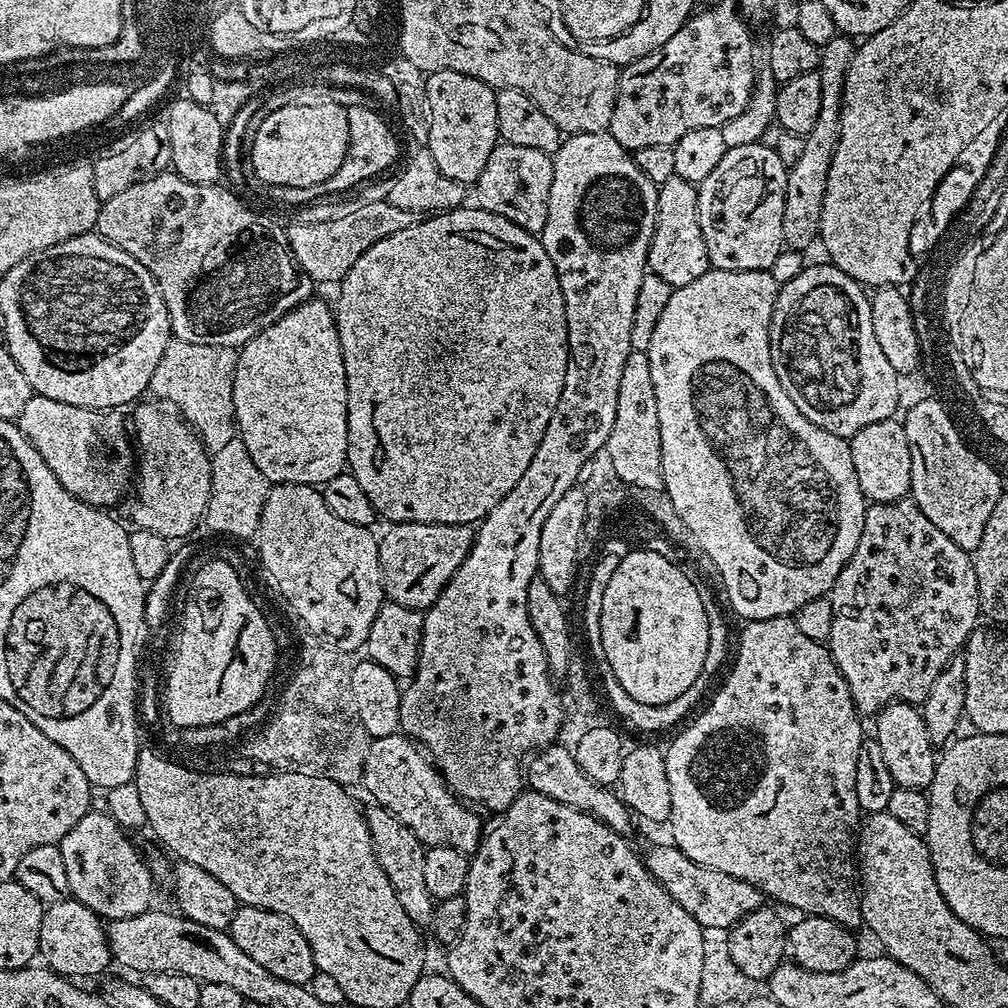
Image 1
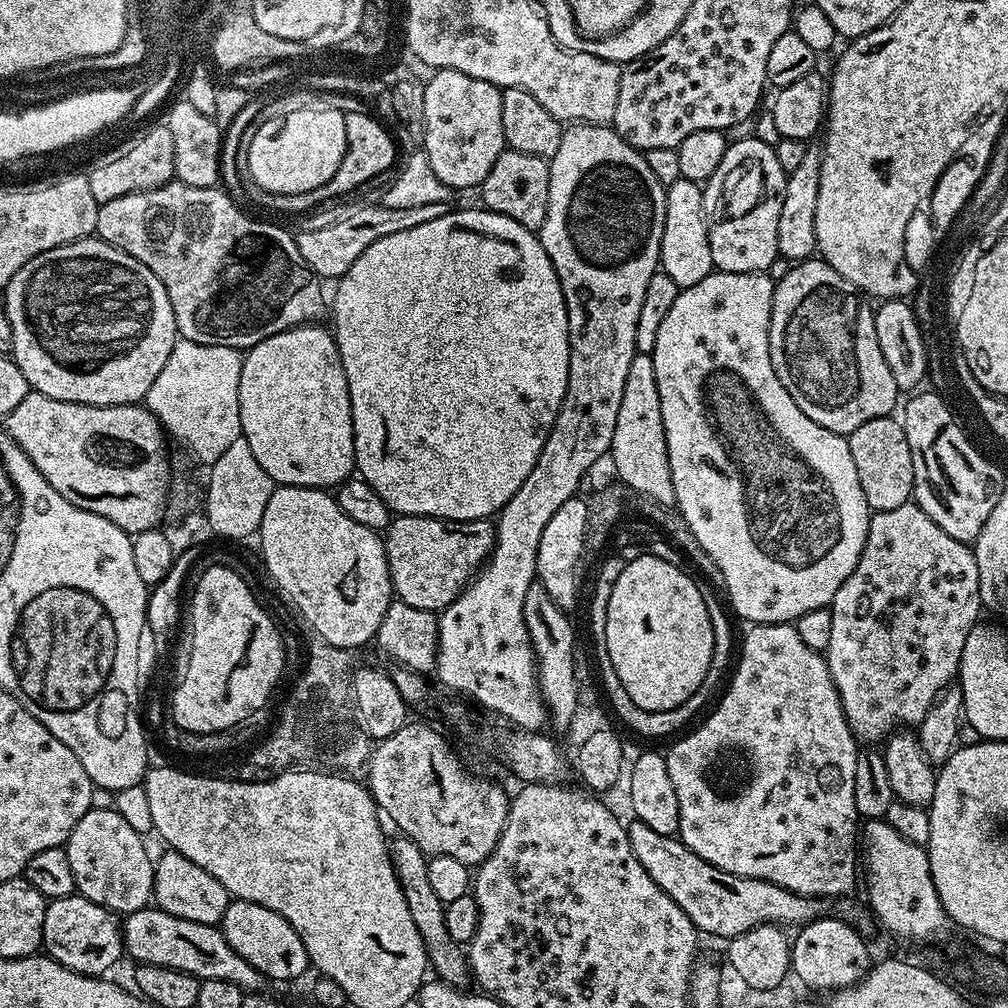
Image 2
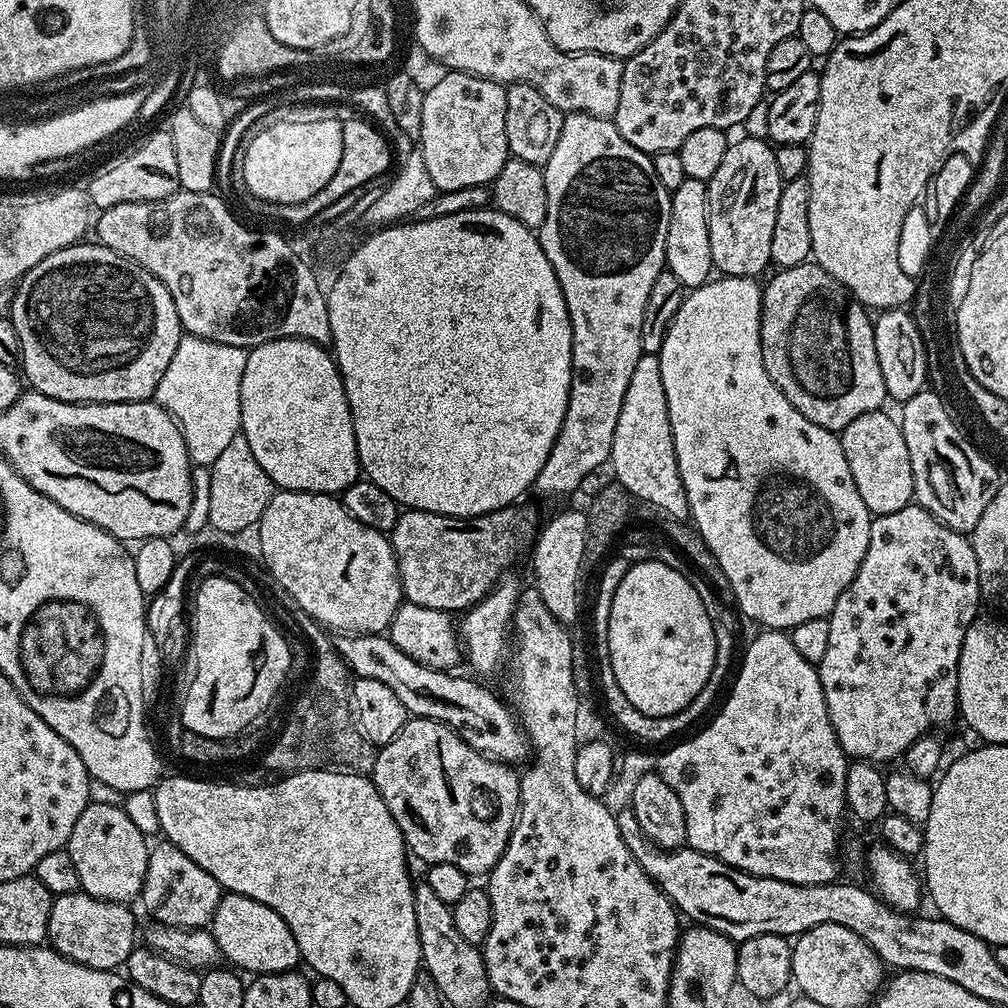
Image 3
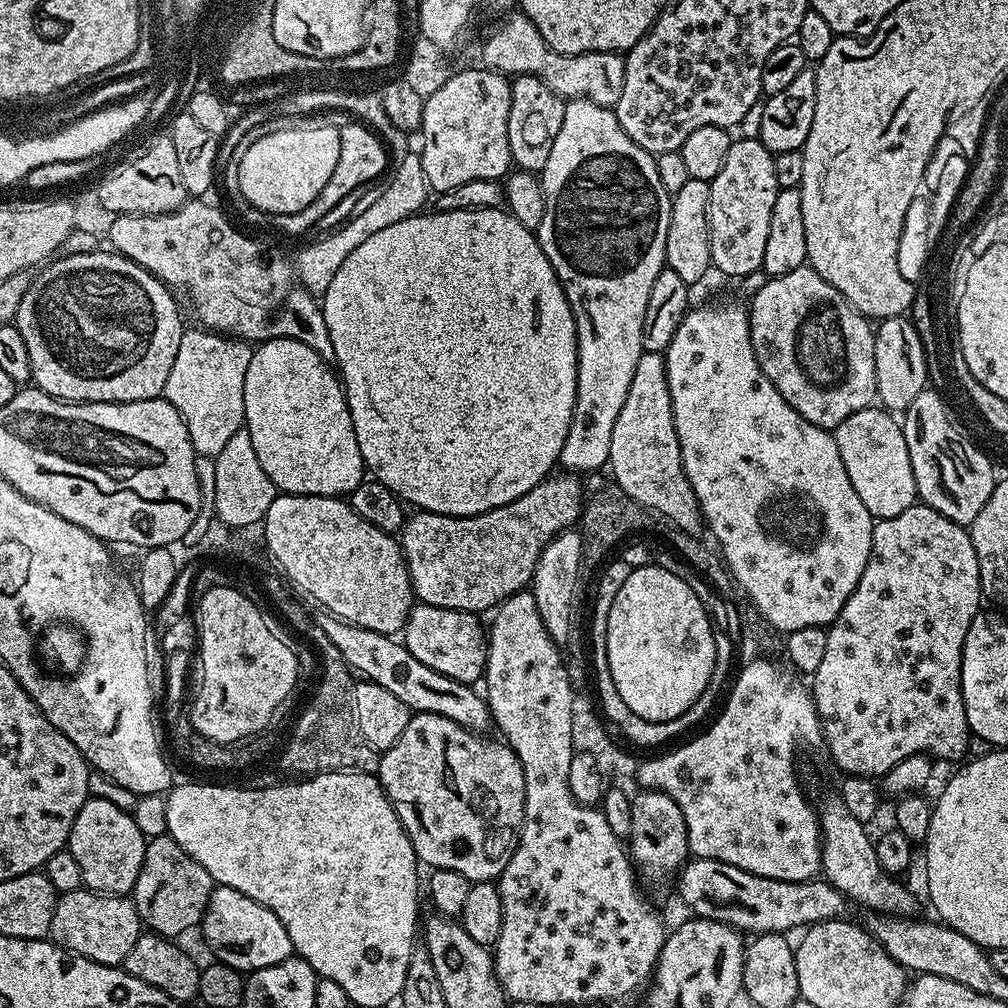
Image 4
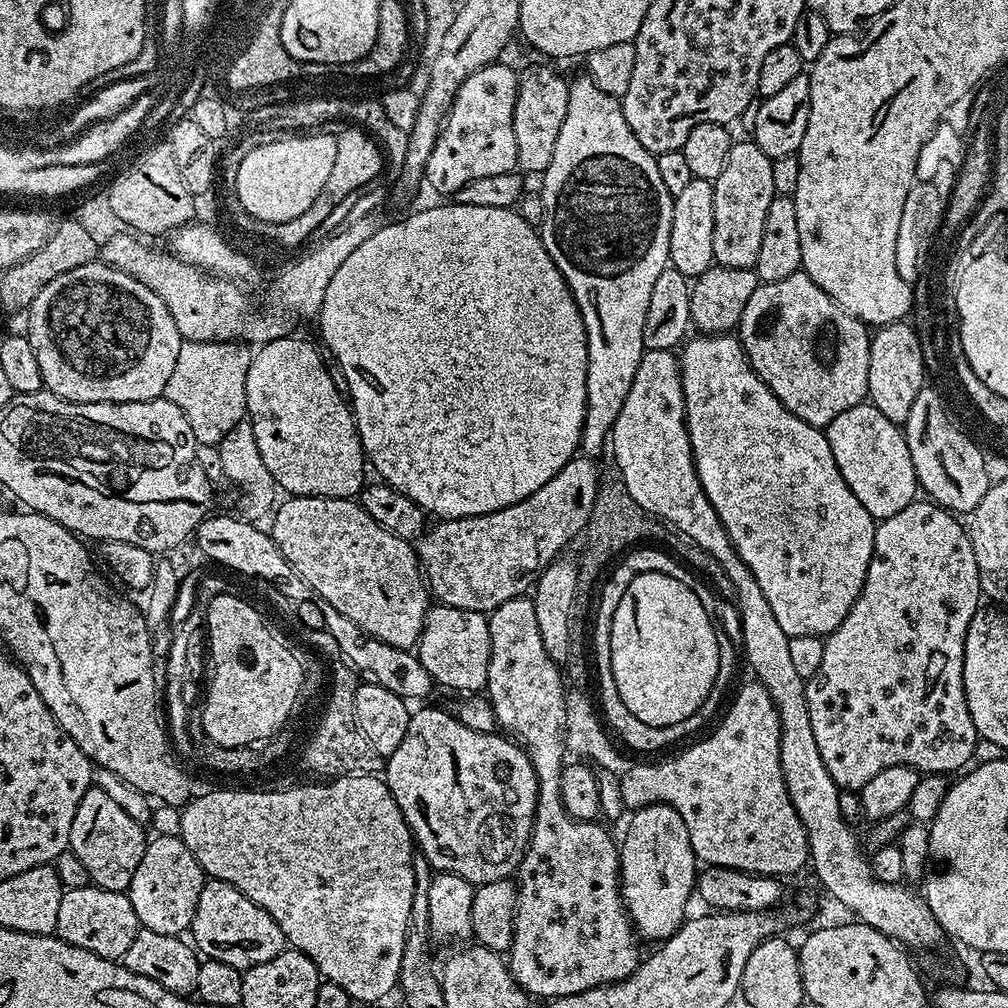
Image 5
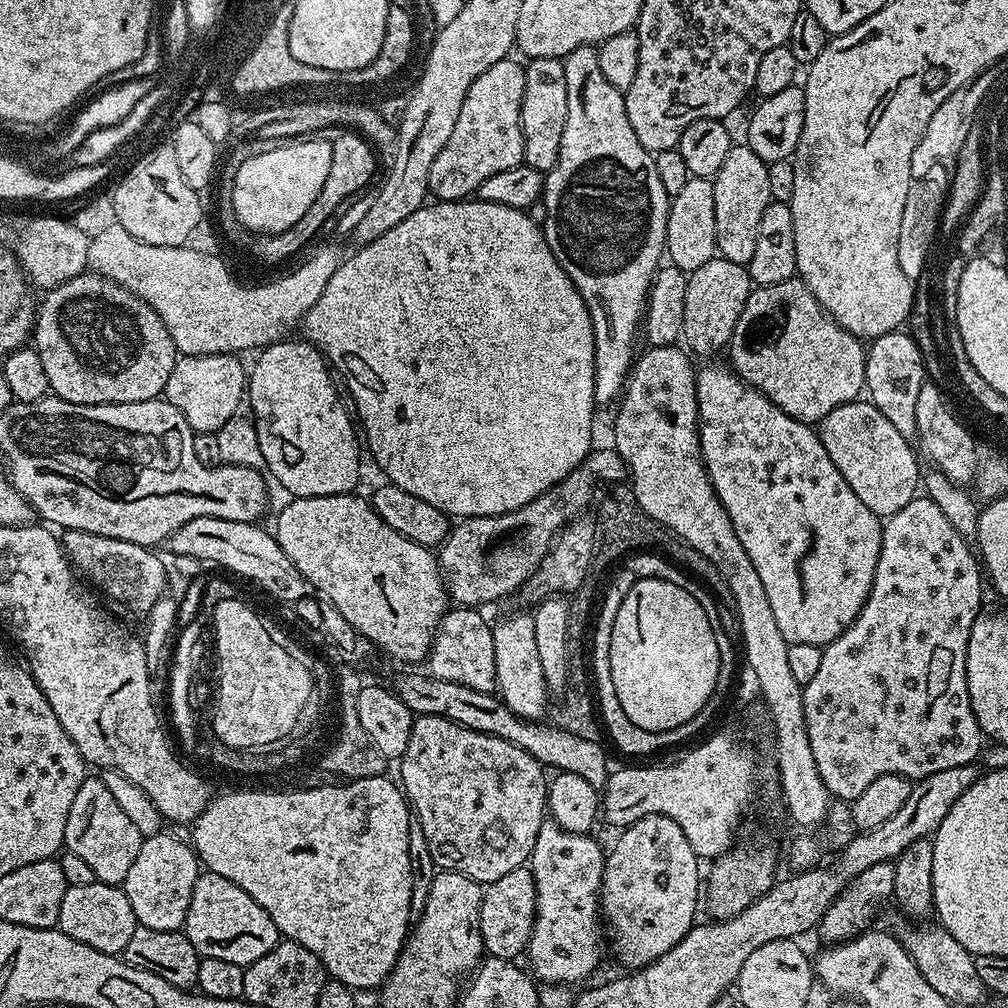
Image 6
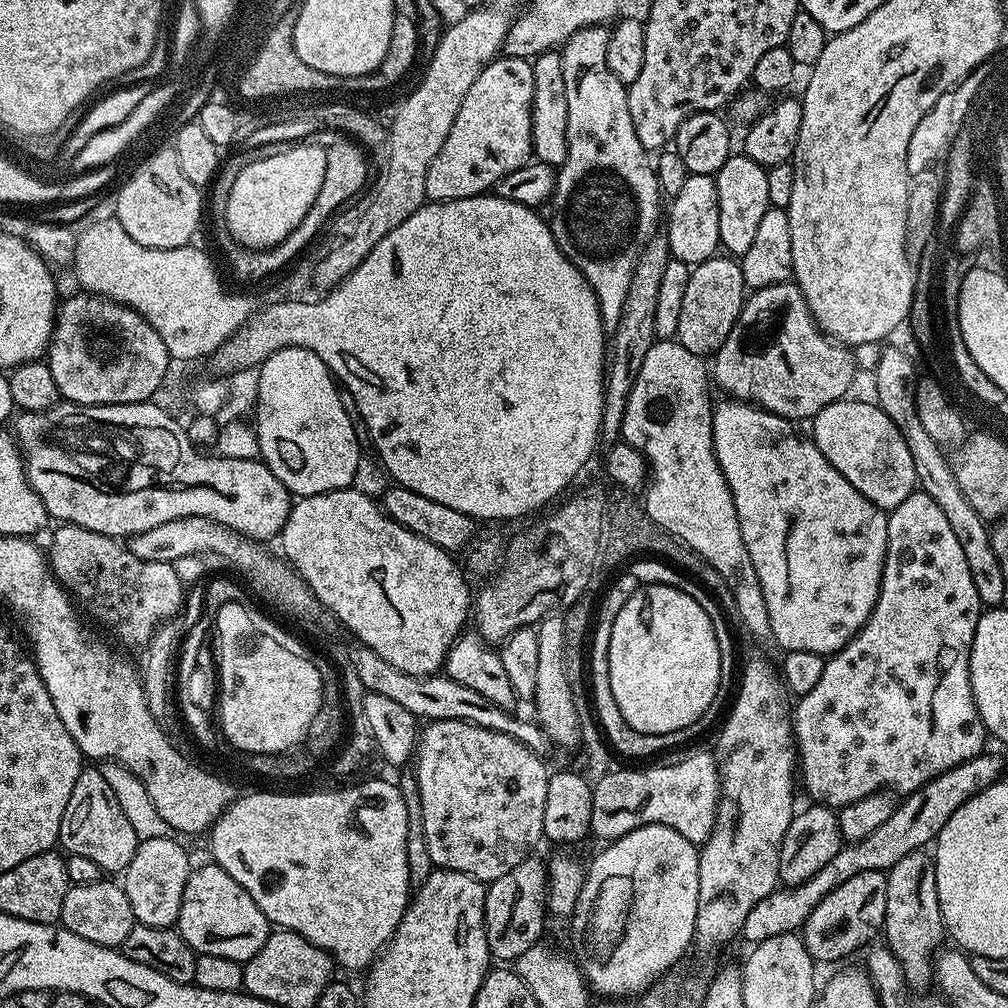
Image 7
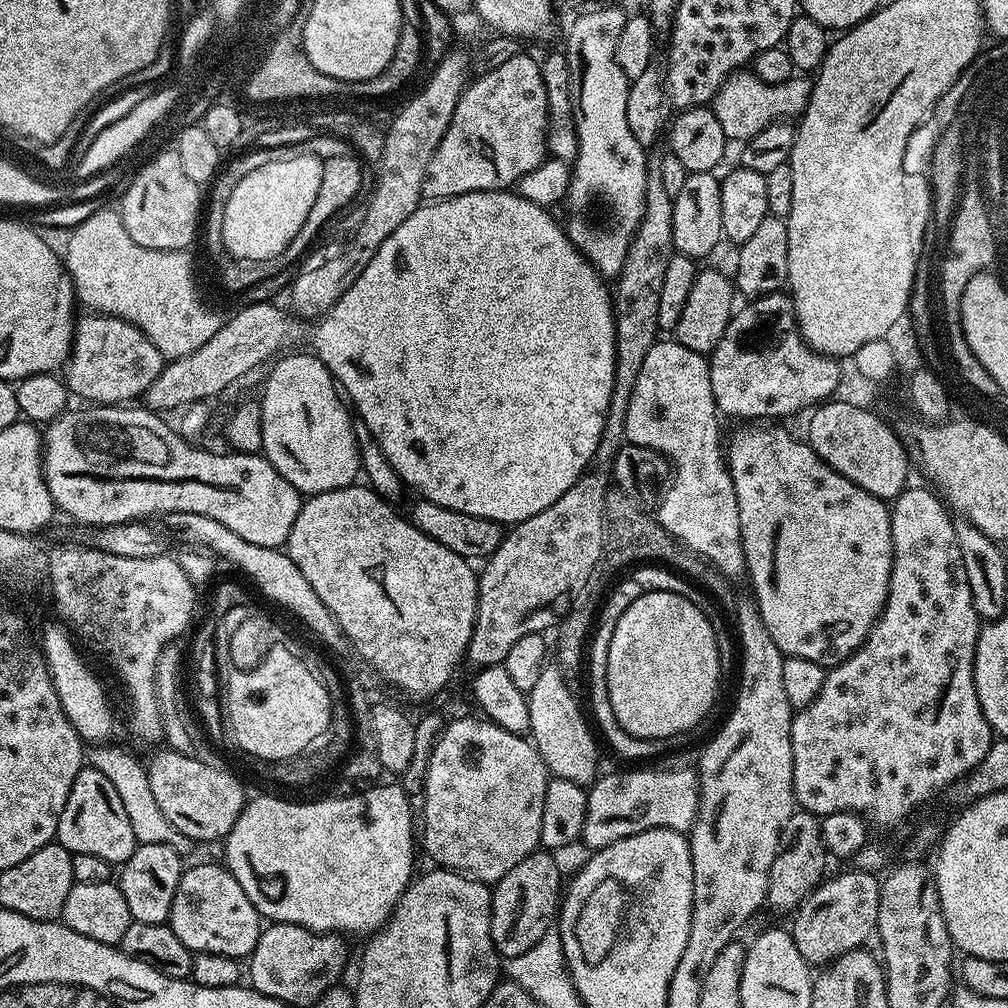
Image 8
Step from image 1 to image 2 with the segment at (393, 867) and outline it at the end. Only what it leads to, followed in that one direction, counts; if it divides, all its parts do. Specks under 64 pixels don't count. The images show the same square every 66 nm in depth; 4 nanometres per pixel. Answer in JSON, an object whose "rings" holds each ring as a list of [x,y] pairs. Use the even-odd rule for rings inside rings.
{"rings":[[[403,834],[391,837],[388,853],[400,880],[402,892],[406,894],[406,906],[410,906],[410,918],[414,918],[414,926],[418,926],[418,934],[424,939],[424,949],[428,952],[428,963],[431,971],[446,984],[463,989],[470,980],[470,969],[465,949],[456,944],[450,934],[446,934],[446,918],[444,917],[444,904],[434,894],[430,886],[430,877],[427,876],[429,857],[415,844],[411,838]]]}

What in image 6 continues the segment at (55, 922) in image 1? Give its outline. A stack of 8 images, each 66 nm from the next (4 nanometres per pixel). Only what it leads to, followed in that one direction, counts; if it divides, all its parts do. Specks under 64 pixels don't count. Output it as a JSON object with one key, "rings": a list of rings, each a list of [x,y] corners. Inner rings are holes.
{"rings":[[[97,882],[90,886],[68,887],[66,894],[62,894],[62,910],[58,910],[58,927],[62,934],[78,942],[86,942],[86,946],[94,946],[94,950],[120,956],[138,925],[134,910],[130,910],[130,898],[126,898],[123,887]]]}

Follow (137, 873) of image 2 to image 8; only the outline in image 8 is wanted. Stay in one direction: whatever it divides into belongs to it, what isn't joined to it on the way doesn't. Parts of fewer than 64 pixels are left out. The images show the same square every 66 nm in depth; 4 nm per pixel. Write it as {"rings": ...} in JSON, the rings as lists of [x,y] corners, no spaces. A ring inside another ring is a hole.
{"rings":[[[91,766],[81,768],[78,778],[74,778],[74,786],[70,786],[70,798],[66,798],[66,810],[62,810],[56,840],[70,853],[95,854],[97,858],[106,858],[106,862],[113,866],[124,865],[130,854],[134,854],[137,843],[134,830],[130,827],[130,817],[118,799],[118,790],[114,790],[114,785],[106,779],[106,774]]]}

